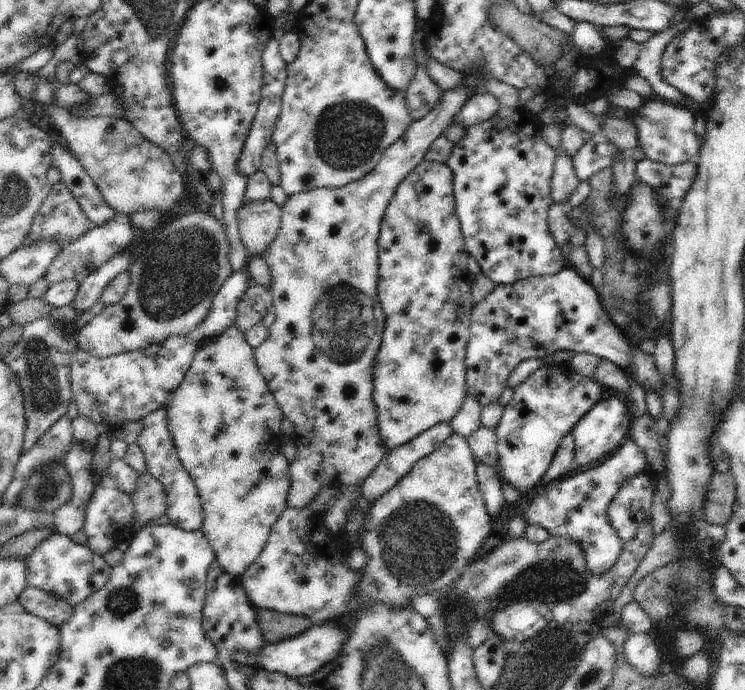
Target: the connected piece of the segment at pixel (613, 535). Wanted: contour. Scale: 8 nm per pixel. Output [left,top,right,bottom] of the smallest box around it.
[524,438,648,576]

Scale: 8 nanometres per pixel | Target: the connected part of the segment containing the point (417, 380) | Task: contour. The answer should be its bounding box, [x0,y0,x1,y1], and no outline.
[372,160,475,454]

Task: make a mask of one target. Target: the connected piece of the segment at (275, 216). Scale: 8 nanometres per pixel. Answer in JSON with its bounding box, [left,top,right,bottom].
[239,199,282,256]

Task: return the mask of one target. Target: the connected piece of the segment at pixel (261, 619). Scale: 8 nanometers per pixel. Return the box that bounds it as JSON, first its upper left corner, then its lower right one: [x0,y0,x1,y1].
[257,609,312,644]

